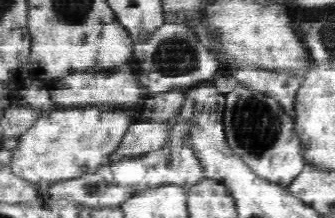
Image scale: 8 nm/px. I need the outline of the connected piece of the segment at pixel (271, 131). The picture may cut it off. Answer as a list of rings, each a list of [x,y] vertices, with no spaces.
[[[238,83],[232,92],[226,94],[224,125],[231,149],[243,157],[259,176],[285,189],[308,164],[307,149],[294,122],[295,119],[284,111],[282,104],[267,92]]]

